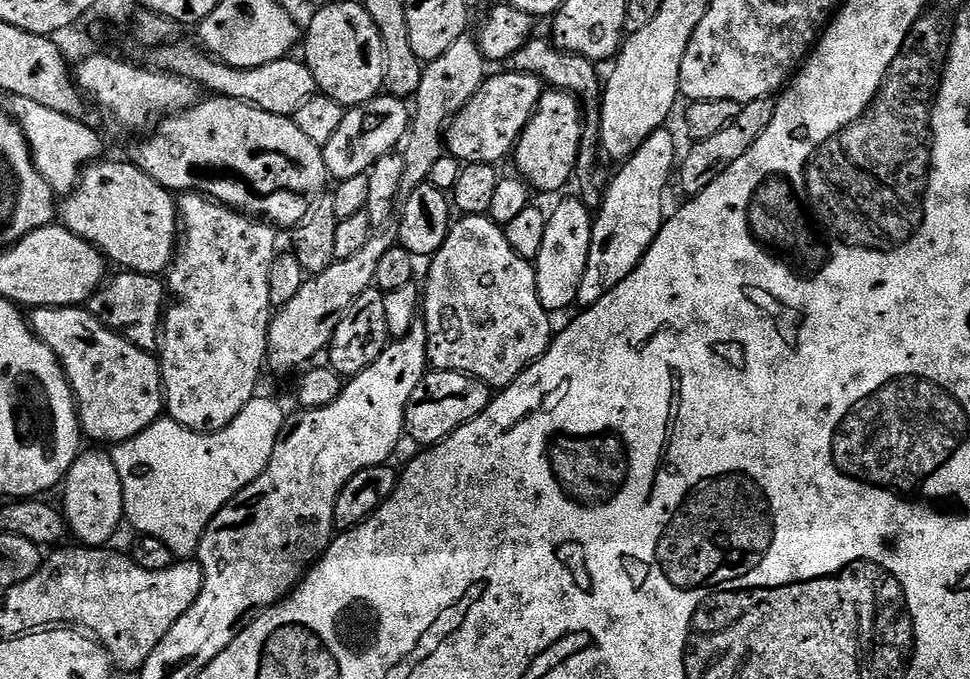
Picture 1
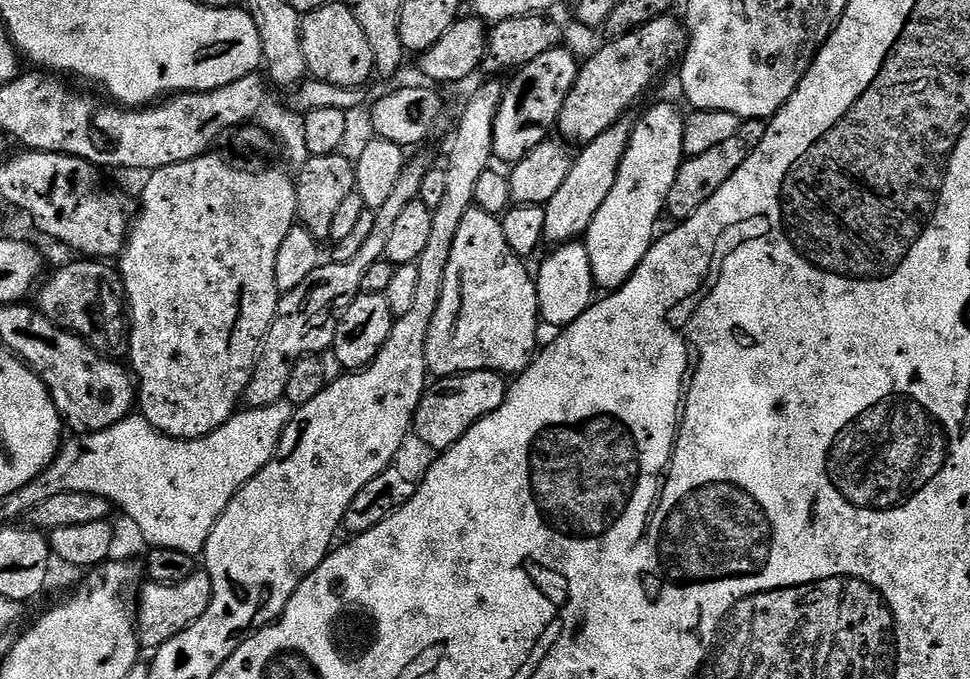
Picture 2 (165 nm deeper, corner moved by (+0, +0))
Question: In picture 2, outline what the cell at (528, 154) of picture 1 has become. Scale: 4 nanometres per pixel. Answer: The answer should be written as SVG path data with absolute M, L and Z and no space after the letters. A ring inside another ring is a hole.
M672 14L660 16L630 34L609 39L609 44L602 45L588 61L580 64L580 73L570 94L566 94L558 125L559 135L569 145L594 142L598 134L606 134L606 130L621 123L624 115L651 90L660 71L670 67L672 60L679 61L683 57L688 33L685 25L674 17Z

